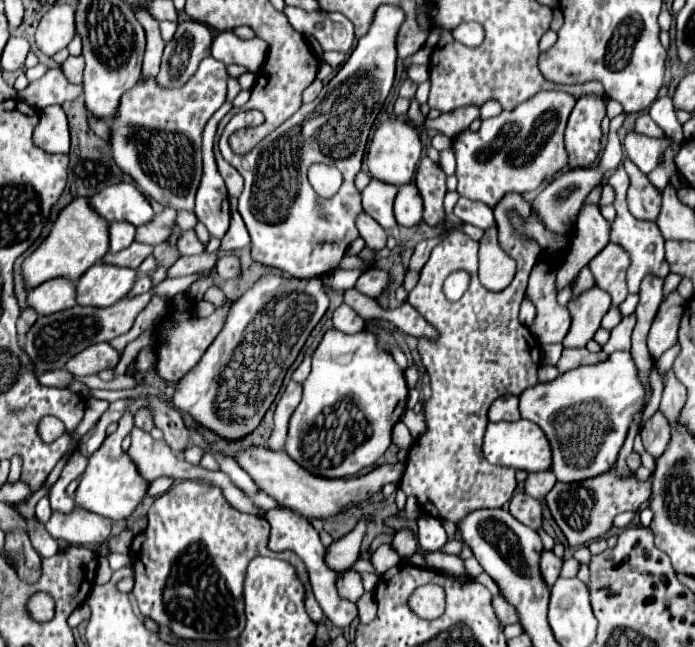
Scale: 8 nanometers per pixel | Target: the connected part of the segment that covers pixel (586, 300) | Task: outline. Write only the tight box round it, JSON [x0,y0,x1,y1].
[564,285,610,347]

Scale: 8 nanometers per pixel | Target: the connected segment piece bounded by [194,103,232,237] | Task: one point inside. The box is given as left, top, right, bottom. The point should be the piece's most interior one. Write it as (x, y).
(212, 207)

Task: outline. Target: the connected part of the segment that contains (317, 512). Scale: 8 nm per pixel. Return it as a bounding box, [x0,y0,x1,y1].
[234,445,404,519]

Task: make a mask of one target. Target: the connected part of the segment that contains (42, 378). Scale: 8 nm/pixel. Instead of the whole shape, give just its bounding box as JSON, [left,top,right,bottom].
[38,371,72,387]

